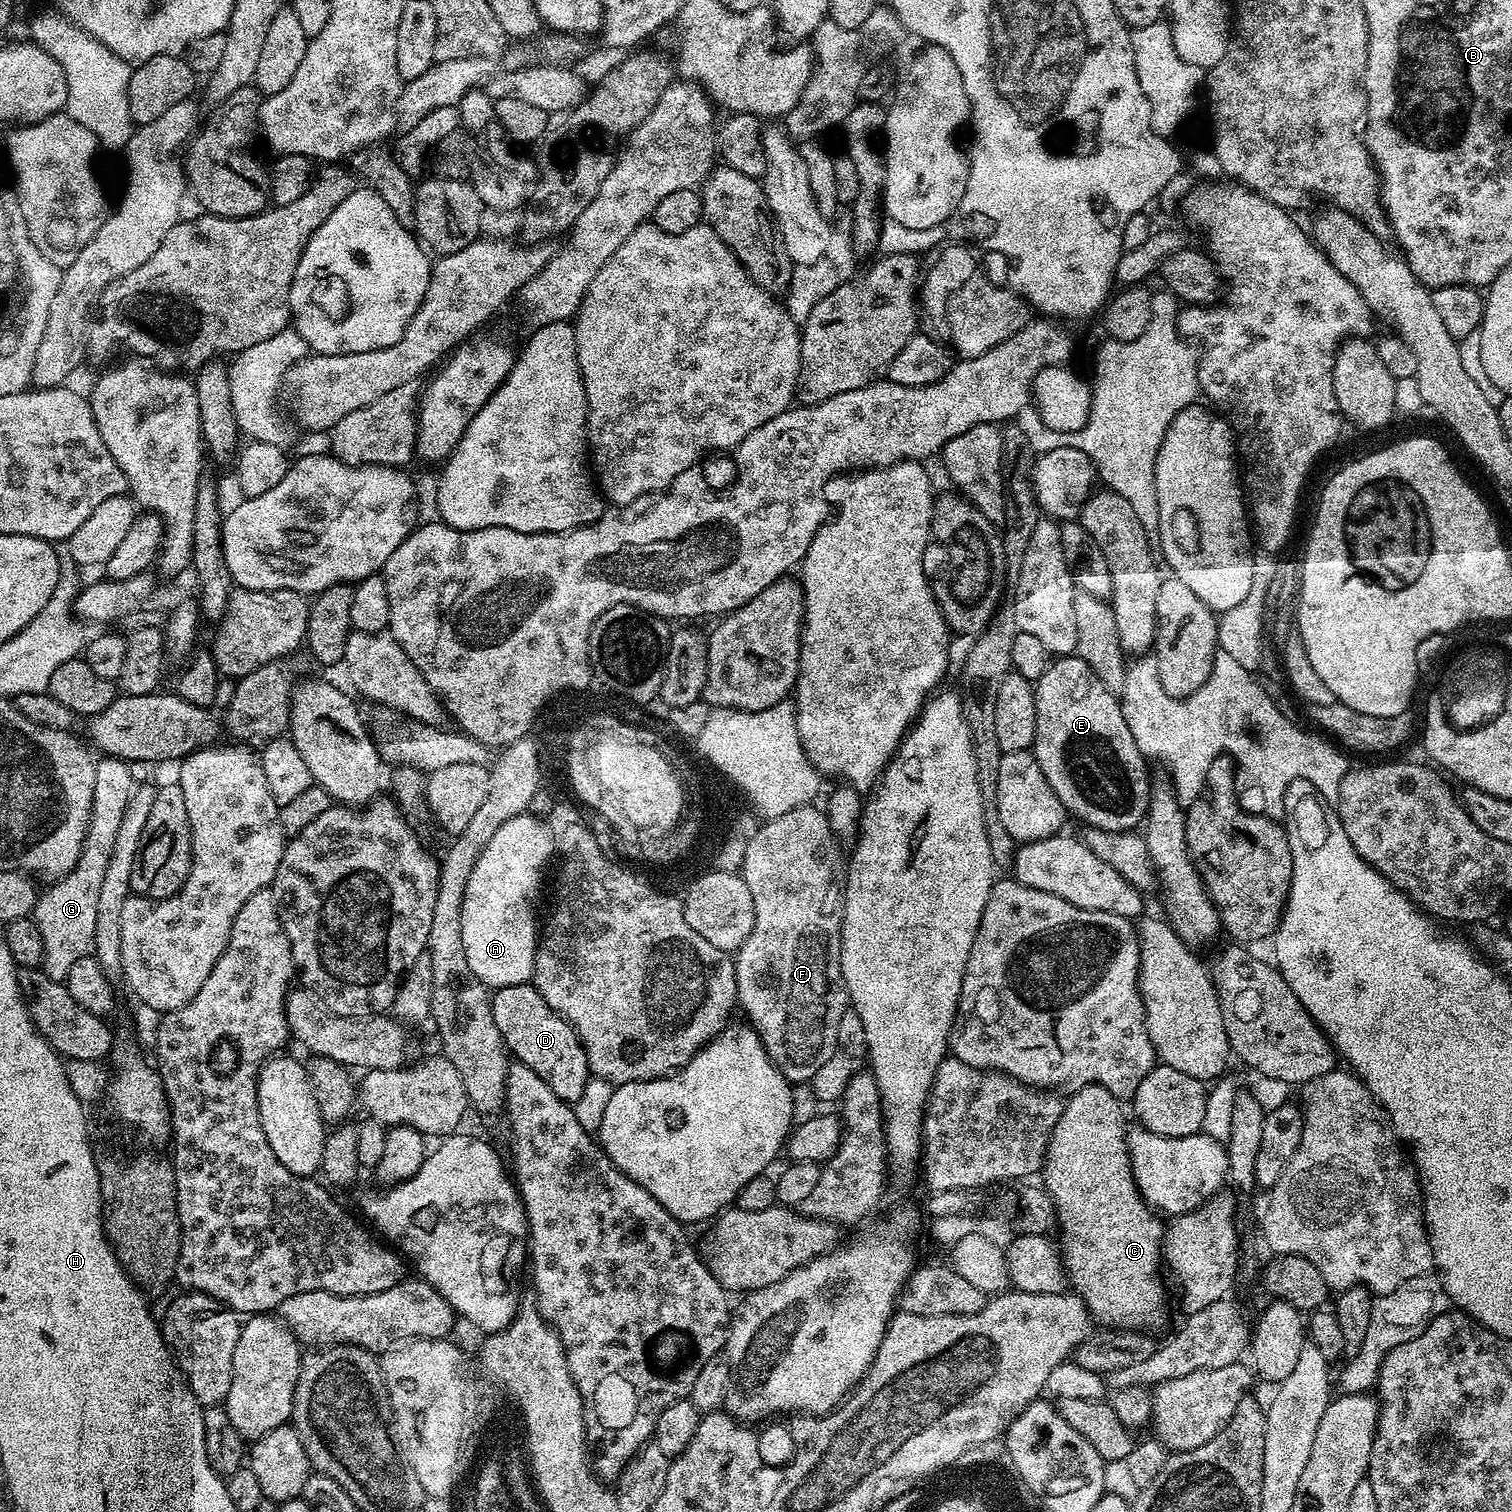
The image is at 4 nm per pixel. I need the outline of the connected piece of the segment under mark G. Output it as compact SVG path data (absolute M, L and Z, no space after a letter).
M103 757L96 763L94 796L91 798L90 818L83 836L82 850L73 871L55 881L45 893L37 897L31 919L38 928L43 944L41 969L48 978L63 983L74 962L91 955L94 950L95 913L98 907L99 891L103 885L107 863L114 850L118 829L122 824L130 794L136 780L130 772L131 765L116 757Z

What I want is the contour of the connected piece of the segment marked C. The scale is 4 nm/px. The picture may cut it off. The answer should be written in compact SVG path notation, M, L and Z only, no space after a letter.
M1097 1084L1080 1088L1067 1097L1062 1114L1052 1131L1052 1137L1048 1140L1048 1151L1042 1165L1042 1177L1044 1176L1042 1188L1053 1202L1055 1215L1058 1217L1058 1229L1060 1228L1061 1234L1064 1235L1064 1241L1059 1241L1058 1251L1064 1261L1067 1283L1070 1285L1071 1291L1083 1300L1093 1321L1097 1325L1108 1324L1104 1326L1112 1330L1153 1330L1152 1328L1162 1327L1164 1319L1168 1316L1168 1292L1164 1289L1163 1278L1160 1277L1160 1268L1162 1270L1161 1248L1164 1244L1166 1224L1159 1220L1161 1217L1149 1207L1136 1186L1135 1176L1132 1173L1131 1156L1128 1153L1124 1112L1120 1108L1123 1108L1122 1101L1114 1094L1110 1094L1110 1090Z

